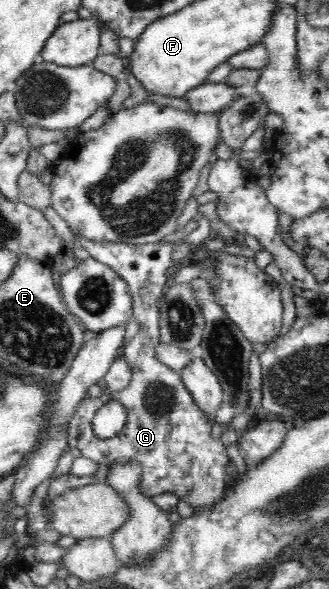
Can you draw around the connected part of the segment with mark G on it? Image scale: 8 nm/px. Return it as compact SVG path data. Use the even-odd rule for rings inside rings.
M75 236L75 244L87 249L94 260L113 267L127 282L132 297L132 316L139 322L140 328L121 348L121 356L131 367L130 383L121 392L102 393L95 398L85 396L68 424L69 446L78 448L83 457L97 461L99 472L83 477L66 473L53 479L42 506L44 517L47 521L52 518L49 508L53 508L53 500L65 490L107 483L109 466L118 459L136 460L141 465L140 489L144 496L152 499L163 492L172 492L192 506L194 511L211 508L223 498L226 466L230 458L221 439L211 435L215 424L211 423L205 411L199 409L180 373L159 363L155 352L155 347L161 343L158 302L166 292L165 286L173 269L171 256L178 244L160 241L156 244L127 245L123 242L94 242L79 236ZM111 400L117 400L125 407L127 422L117 436L101 440L95 436L93 417L101 406Z

